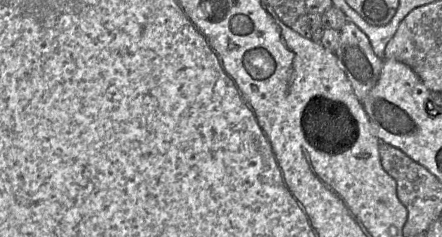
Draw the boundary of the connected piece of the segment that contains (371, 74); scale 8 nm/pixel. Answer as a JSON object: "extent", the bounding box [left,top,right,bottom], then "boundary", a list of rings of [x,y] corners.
{"extent":[335,19,384,101],"boundary":[[[350,19],[339,32],[335,55],[357,98],[363,101],[378,82],[384,59],[374,53],[368,37]]]}

